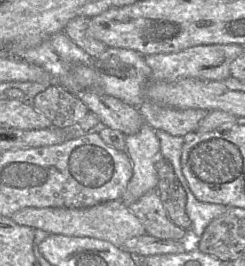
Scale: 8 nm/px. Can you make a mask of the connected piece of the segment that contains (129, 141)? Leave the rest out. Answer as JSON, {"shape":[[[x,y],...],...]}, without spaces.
{"shape":[[[144,122],[137,133],[125,137],[125,143],[133,164],[133,175],[120,200],[130,205],[147,192],[157,189],[160,142],[155,130]]]}

